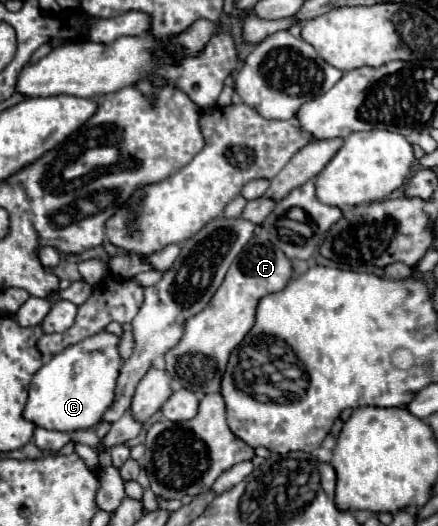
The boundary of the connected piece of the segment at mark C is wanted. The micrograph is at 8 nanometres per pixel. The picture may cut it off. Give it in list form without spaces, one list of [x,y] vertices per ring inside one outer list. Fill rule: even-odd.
[[[98,332],[78,344],[52,356],[32,378],[24,418],[34,426],[58,432],[92,428],[114,400],[114,384],[122,358],[118,354],[118,336]]]

